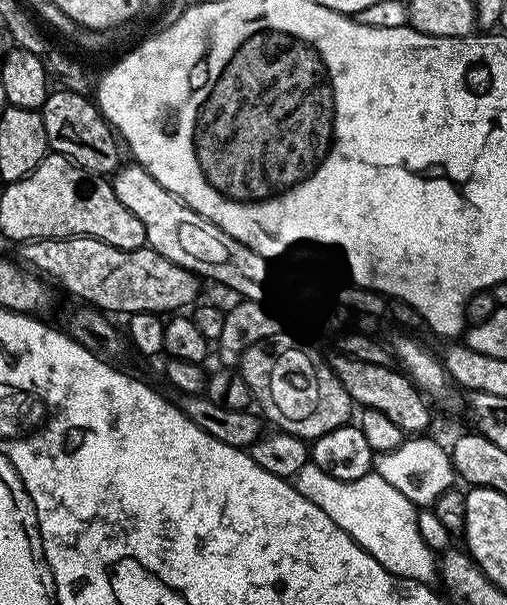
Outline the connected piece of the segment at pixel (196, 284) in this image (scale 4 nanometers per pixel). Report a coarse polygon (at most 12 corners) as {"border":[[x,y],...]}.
{"border":[[31,239],[19,262],[105,313],[176,313],[201,280],[147,245]]}

